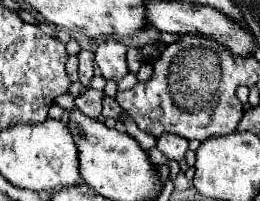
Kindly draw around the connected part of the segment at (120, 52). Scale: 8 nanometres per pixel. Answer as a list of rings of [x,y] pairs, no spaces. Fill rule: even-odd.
[[[106,40],[104,44],[98,46],[94,52],[96,64],[102,70],[102,76],[106,80],[122,80],[128,74],[128,64],[126,64],[126,46],[116,40]]]

